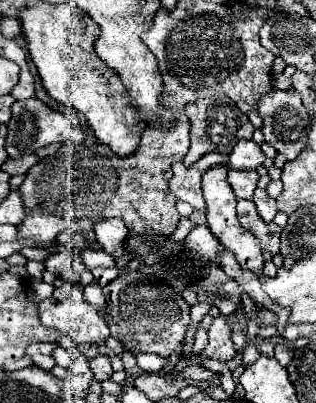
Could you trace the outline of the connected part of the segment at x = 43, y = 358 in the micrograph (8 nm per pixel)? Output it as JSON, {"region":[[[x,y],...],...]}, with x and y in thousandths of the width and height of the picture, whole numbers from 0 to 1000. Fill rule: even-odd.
{"region":[[[139,849],[139,854],[101,854],[101,859],[89,859],[89,883],[101,888],[101,898],[120,908],[120,913],[133,913],[133,918],[165,918],[171,908],[177,908],[177,898],[171,898],[171,888],[165,888],[165,868],[177,864],[177,854],[152,854],[152,849]]]}

